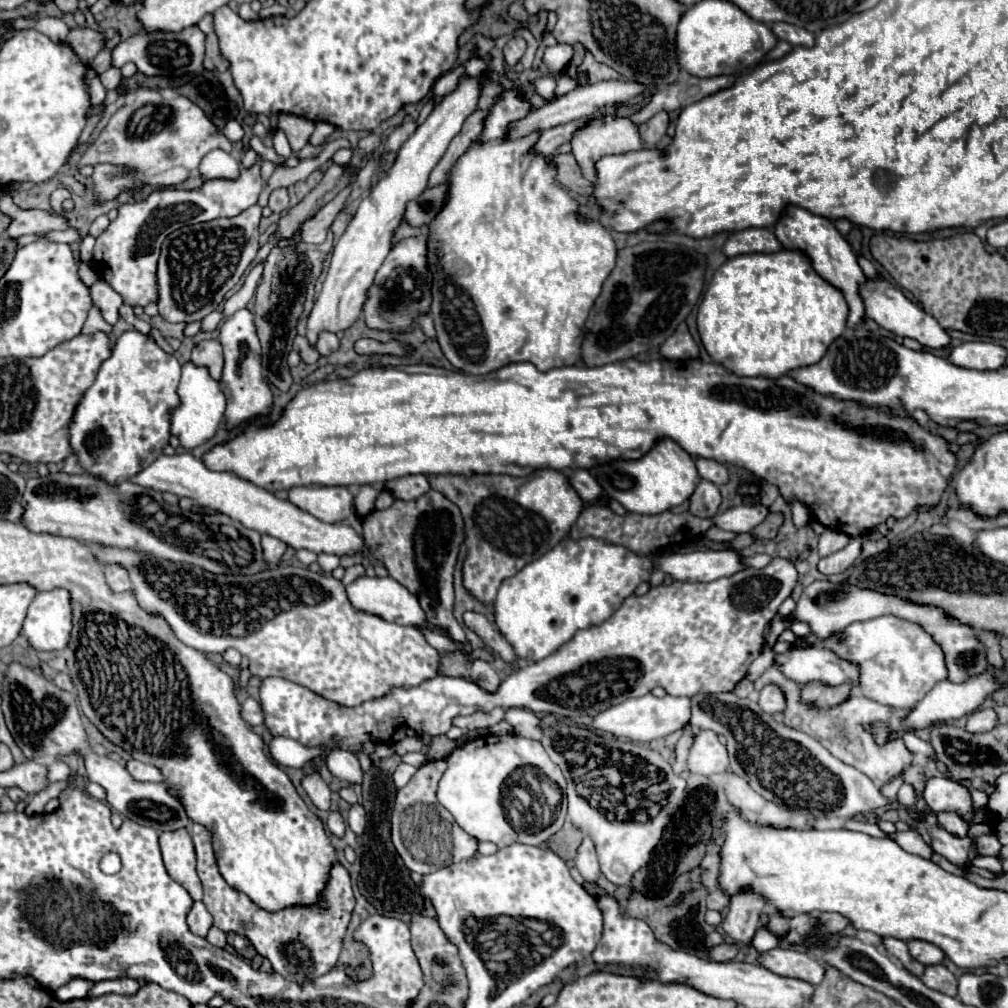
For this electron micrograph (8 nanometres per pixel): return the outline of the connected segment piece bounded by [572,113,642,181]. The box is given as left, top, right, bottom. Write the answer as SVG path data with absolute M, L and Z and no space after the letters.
M604 113L600 117L586 121L572 135L572 153L574 153L578 165L582 167L582 173L588 181L594 181L594 163L602 155L626 153L626 151L634 151L634 149L642 149L642 139L638 135L638 127L630 119L618 117L616 113Z

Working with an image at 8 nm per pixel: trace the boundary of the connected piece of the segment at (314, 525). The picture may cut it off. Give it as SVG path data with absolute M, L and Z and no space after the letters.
M178 453L178 455L162 455L152 465L142 469L134 479L134 483L142 487L150 487L156 491L168 491L178 497L190 497L202 507L210 507L214 511L220 511L228 515L234 521L240 521L244 527L254 529L262 535L276 537L284 541L286 545L298 549L310 549L314 553L332 553L332 555L354 555L364 549L364 541L356 535L356 531L344 523L322 523L310 513L300 511L290 501L278 499L270 491L256 487L254 483L232 477L226 471L212 471L208 469L200 459L196 459L192 453Z

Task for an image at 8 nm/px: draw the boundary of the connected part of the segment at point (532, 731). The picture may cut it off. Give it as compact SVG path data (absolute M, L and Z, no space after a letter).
M508 709L504 717L516 731L516 735L528 737L528 739L542 739L544 729L540 725L540 719L528 711L528 709Z

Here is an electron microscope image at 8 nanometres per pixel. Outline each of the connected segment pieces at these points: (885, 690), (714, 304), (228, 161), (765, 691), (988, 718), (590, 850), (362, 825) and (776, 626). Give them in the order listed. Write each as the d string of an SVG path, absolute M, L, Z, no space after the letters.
M892 615L850 625L844 631L844 643L838 639L828 639L824 645L840 657L858 663L862 695L872 697L888 707L912 707L936 683L946 679L944 653L932 641L932 637L928 637L928 633L924 633L924 629L918 625Z
M782 249L778 253L750 253L728 259L712 277L698 307L698 333L704 349L714 363L726 367L738 377L778 379L794 369L814 365L824 357L830 343L846 327L848 305L844 295L826 283L800 251Z
M214 149L210 151L200 163L202 179L216 179L216 177L236 177L240 173L240 163L226 151Z
M764 685L762 691L760 691L760 701L758 703L766 713L774 715L778 711L784 711L786 695L784 695L780 685Z
M978 709L970 715L966 729L970 733L984 733L984 731L990 731L992 727L996 727L996 723L998 723L998 715L994 709Z
M584 837L582 845L578 847L576 869L582 873L582 877L584 877L588 883L594 883L594 881L600 877L596 847L594 847L594 841L592 841L590 837Z
M360 803L352 805L350 815L348 815L348 825L350 825L350 829L356 835L362 835L364 833L364 829L366 829L366 813L364 813L364 809L362 809Z
M776 615L770 623L768 623L768 629L766 629L766 643L770 645L770 647L774 647L774 643L776 643L776 635L780 635L782 631L784 631L786 627L784 627L784 623L782 623L782 619Z

